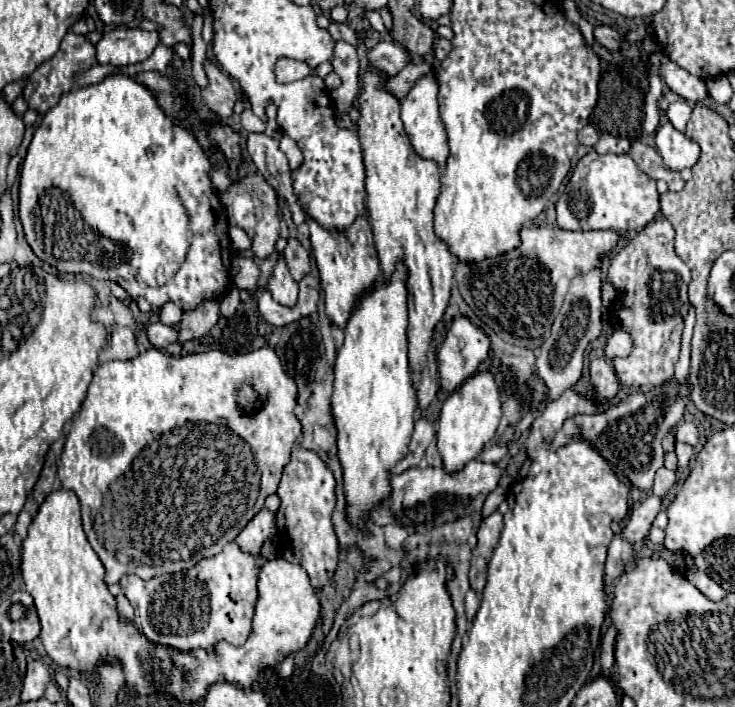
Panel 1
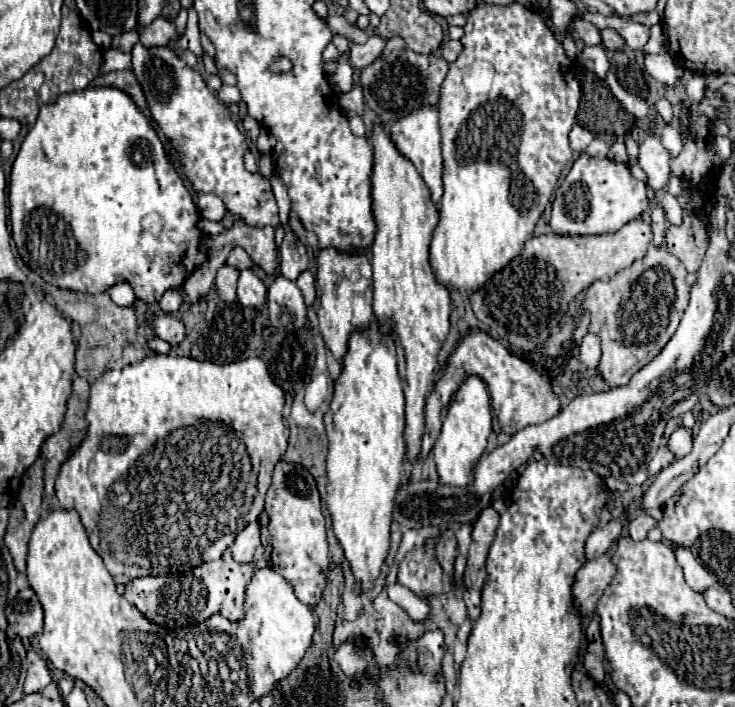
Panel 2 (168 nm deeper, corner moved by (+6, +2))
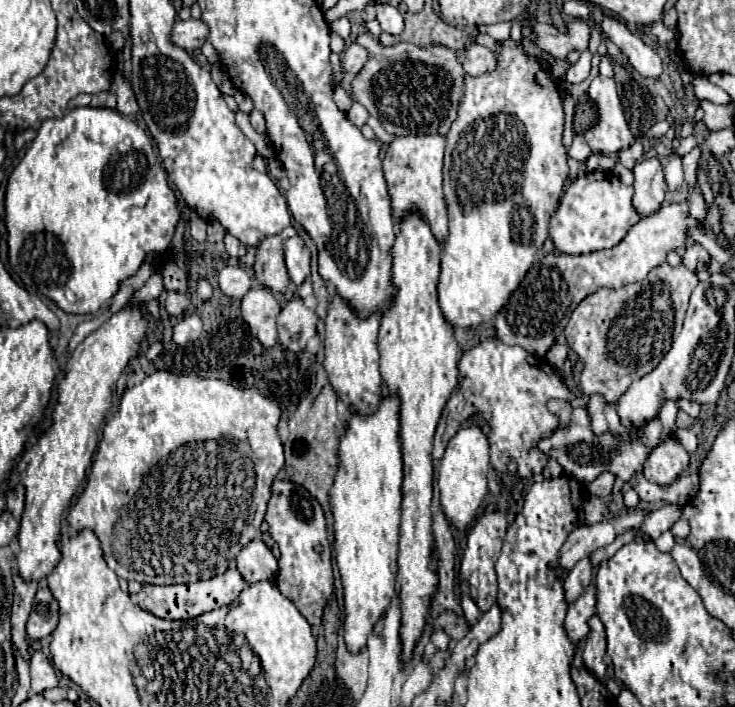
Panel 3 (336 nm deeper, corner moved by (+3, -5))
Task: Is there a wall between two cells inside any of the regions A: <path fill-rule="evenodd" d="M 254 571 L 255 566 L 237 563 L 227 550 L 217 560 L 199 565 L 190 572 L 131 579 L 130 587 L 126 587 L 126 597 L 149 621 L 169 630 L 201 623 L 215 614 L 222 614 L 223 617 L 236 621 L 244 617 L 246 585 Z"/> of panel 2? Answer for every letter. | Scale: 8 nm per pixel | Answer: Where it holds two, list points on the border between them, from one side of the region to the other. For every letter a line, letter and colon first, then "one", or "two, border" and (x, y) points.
A: one

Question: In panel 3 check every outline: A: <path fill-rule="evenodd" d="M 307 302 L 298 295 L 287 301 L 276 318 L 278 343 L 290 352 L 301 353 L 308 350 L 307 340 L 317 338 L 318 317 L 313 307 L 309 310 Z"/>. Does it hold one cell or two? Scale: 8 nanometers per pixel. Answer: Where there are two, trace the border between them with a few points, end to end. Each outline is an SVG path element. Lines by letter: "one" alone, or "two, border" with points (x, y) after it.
A: one

